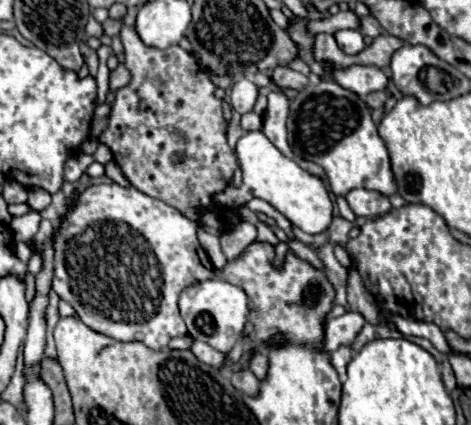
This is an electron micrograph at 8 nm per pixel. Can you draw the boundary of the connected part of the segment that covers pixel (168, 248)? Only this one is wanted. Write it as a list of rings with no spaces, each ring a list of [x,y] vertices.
[[[114,182],[88,186],[54,230],[52,288],[94,332],[120,342],[138,340],[152,350],[164,350],[172,338],[188,334],[178,312],[178,294],[188,284],[216,276],[196,232],[198,224],[186,218],[180,210],[136,190],[134,186],[122,188]]]

